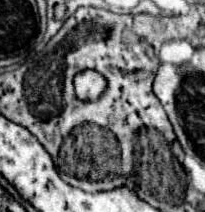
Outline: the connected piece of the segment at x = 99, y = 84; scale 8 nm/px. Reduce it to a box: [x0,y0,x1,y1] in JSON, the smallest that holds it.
[74,70,108,102]

